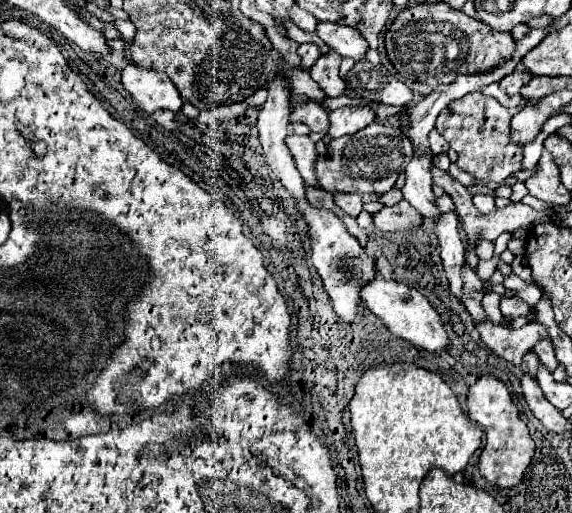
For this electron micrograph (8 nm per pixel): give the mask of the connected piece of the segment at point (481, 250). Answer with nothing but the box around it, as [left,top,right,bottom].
[475,240,494,260]

